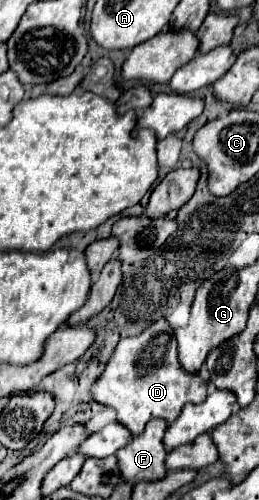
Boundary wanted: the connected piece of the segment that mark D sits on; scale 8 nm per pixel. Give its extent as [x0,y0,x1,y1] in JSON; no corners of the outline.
[90,319,206,437]

